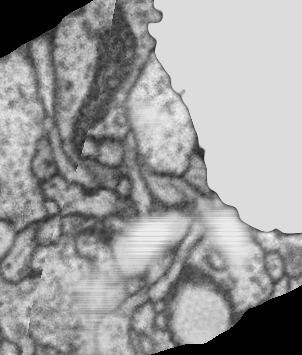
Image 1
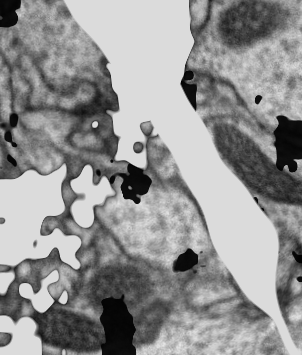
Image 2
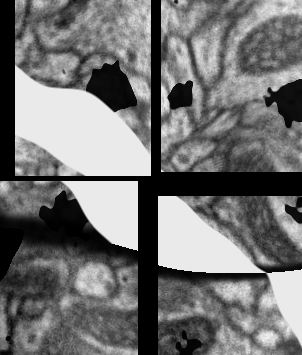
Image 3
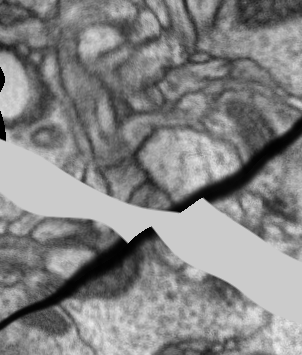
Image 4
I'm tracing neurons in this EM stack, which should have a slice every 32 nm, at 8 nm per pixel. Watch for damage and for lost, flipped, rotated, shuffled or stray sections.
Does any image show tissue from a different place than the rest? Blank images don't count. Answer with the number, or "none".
none

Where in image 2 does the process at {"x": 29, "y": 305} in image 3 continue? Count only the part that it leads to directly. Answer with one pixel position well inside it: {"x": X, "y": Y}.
{"x": 5, "y": 307}

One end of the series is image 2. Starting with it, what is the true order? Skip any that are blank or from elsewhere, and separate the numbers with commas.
2, 1, 4, 3

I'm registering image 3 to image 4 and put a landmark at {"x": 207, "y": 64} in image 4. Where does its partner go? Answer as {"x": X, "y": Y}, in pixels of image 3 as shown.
{"x": 214, "y": 123}

